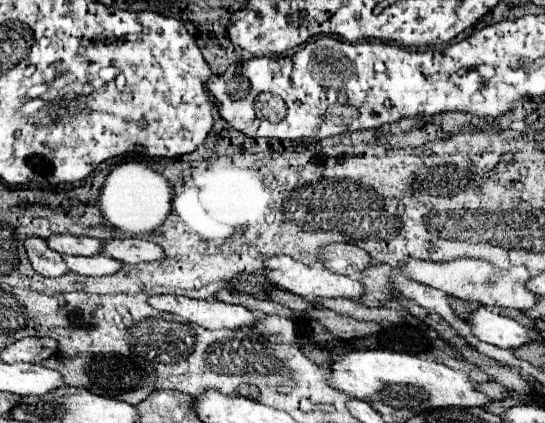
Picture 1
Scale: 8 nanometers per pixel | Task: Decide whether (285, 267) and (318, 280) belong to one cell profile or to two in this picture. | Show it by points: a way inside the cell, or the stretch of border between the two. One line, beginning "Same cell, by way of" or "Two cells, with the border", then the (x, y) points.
Same cell, by way of (302, 277)

